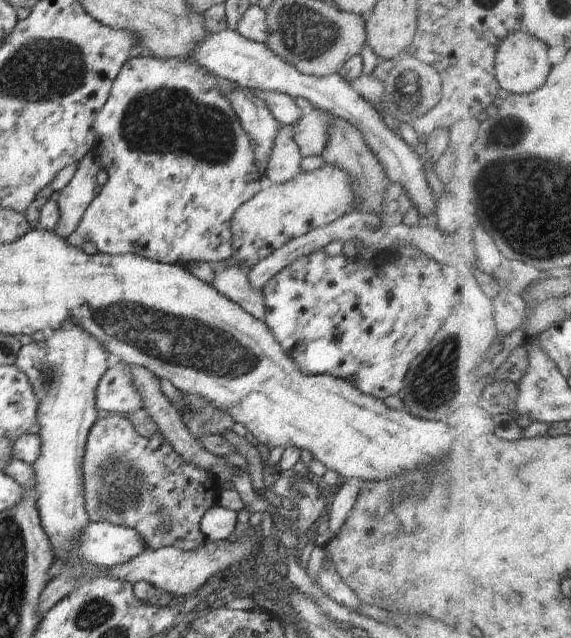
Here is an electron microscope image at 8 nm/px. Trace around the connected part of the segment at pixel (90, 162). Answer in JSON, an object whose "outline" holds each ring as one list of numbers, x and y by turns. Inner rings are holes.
{"outline":[[93,151,86,154,77,164,74,178,60,192,60,198,56,201,60,211,60,222,52,232,64,239,78,228,86,208,96,197,96,175,101,170,100,158,94,156]]}

